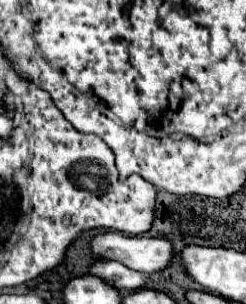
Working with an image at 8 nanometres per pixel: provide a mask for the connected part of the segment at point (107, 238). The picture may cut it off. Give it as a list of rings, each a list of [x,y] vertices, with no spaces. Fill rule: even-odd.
[[[103,233],[91,241],[97,255],[119,261],[139,273],[157,273],[171,265],[175,251],[171,241],[153,237],[129,237],[121,233]]]

